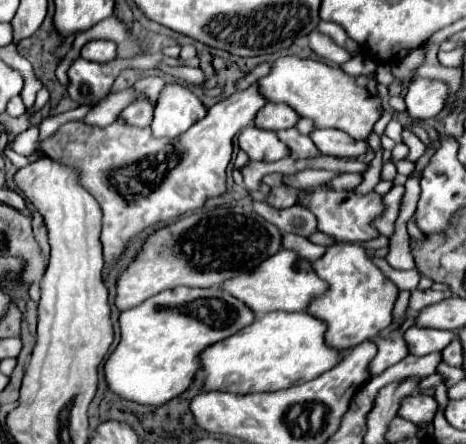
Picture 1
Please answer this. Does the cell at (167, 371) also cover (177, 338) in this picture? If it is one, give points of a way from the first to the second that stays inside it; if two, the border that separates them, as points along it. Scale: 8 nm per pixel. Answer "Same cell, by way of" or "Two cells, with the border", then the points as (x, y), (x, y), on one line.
Same cell, by way of (174, 352)

